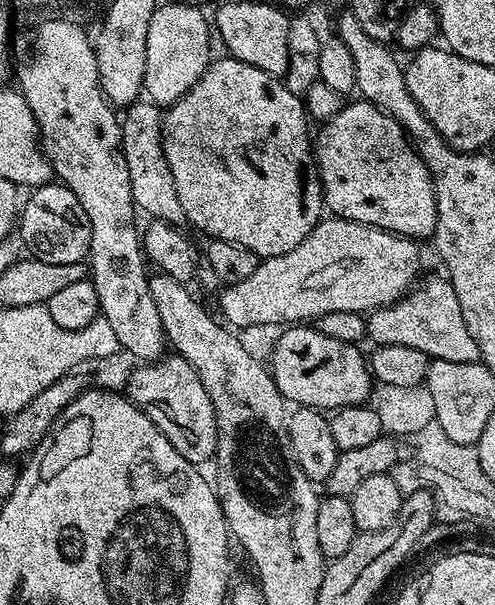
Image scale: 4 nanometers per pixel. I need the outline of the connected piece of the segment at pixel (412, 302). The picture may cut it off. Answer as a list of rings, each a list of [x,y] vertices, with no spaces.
[[[424,275],[412,287],[407,295],[396,300],[385,308],[376,308],[366,317],[368,337],[375,339],[376,345],[396,344],[397,346],[413,346],[426,356],[445,362],[476,362],[479,360],[477,342],[473,342],[473,334],[469,334],[469,326],[465,326],[465,318],[461,318],[461,302],[457,302],[457,290],[453,290],[446,275]]]

